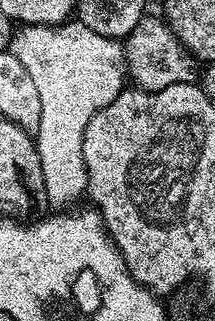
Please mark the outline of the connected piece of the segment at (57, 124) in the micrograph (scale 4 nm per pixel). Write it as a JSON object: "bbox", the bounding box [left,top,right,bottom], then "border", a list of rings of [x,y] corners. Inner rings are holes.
{"bbox":[33,18,125,210],"border":[[[71,18],[67,23],[67,96],[63,100],[47,100],[47,112],[40,112],[40,125],[33,133],[35,138],[35,149],[41,154],[41,174],[45,174],[45,194],[48,205],[63,210],[74,205],[80,195],[87,191],[87,171],[85,170],[85,154],[83,143],[85,142],[85,126],[113,98],[117,98],[124,91],[125,83],[125,48],[119,40],[109,36],[97,34],[97,30],[89,30],[77,18]]]}

